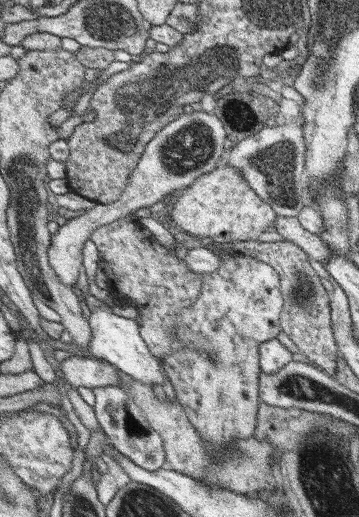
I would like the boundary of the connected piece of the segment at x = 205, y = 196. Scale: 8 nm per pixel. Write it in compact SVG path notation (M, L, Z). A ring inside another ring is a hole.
M221 161L214 170L199 176L182 195L173 201L171 220L175 226L193 236L220 238L223 246L233 241L255 241L268 230L275 211L251 189L233 167Z

